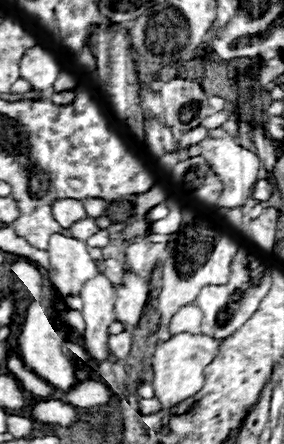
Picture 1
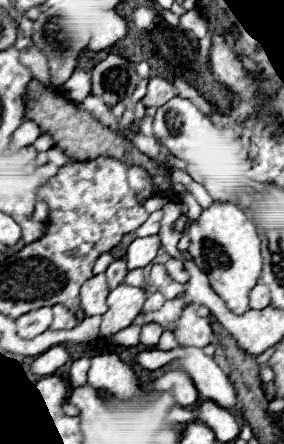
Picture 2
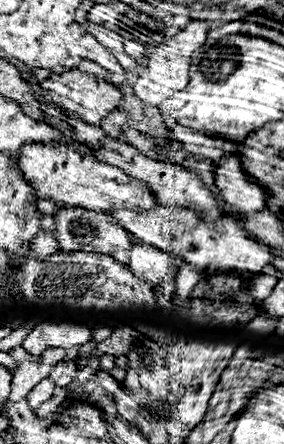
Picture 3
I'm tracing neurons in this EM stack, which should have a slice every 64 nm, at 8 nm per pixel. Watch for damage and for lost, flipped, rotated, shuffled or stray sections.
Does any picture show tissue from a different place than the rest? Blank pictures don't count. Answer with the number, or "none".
3

